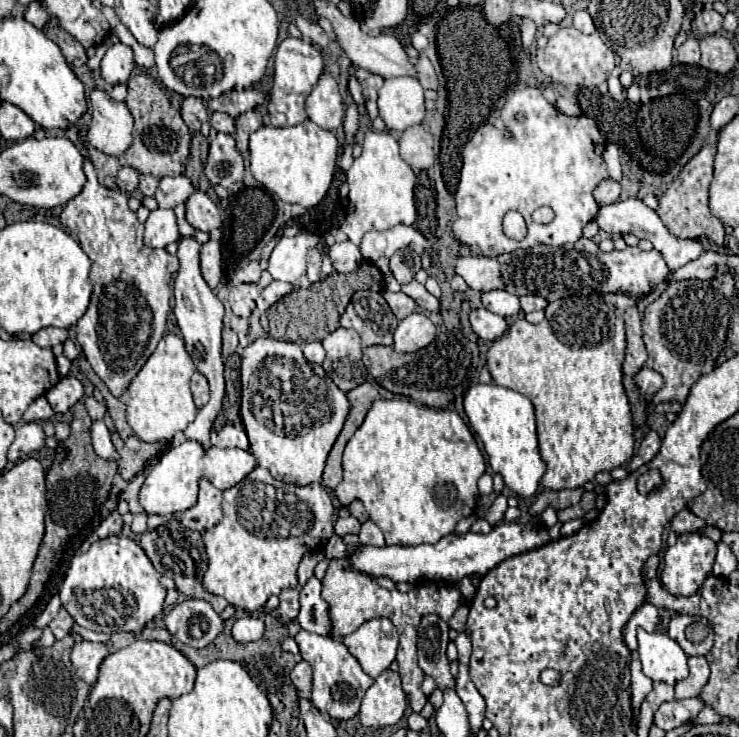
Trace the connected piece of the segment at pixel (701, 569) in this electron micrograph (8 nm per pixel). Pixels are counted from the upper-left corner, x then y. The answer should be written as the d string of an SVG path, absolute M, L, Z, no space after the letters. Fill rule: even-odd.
M682 534L676 546L664 552L660 580L674 596L690 596L712 574L714 558L714 540L704 534Z

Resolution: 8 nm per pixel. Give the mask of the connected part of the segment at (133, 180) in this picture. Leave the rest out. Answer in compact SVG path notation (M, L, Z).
M124 166L124 168L120 168L120 172L118 172L116 184L118 184L118 188L120 188L124 194L132 194L132 192L138 188L138 180L140 180L140 174L138 174L134 168Z

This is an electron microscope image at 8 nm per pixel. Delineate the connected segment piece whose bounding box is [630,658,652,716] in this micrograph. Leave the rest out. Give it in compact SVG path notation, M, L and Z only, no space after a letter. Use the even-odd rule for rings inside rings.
M638 658L632 660L630 670L632 670L632 686L630 686L630 688L632 688L632 706L634 706L634 716L638 716L640 702L642 702L642 700L648 696L648 692L652 690L652 680L650 680L648 676L644 676Z

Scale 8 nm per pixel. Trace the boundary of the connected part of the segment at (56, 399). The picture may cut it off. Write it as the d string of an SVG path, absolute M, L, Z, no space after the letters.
M66 376L46 392L46 398L58 414L64 414L68 408L72 408L76 402L84 398L84 386L78 378Z

